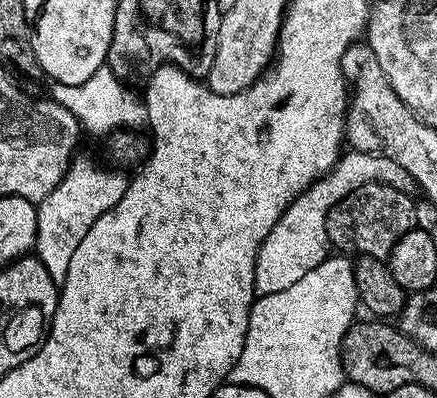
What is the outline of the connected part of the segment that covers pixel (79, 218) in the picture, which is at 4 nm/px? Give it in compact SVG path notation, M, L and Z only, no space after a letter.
M75 159L56 190L52 190L52 194L48 194L37 205L36 255L40 262L44 262L55 282L62 281L68 274L68 262L72 262L72 254L76 246L80 246L84 234L92 230L92 222L96 222L100 214L112 210L112 206L124 198L127 177L122 177L120 173L113 172L118 170L110 168L101 168L94 160Z

